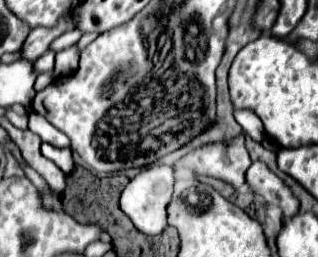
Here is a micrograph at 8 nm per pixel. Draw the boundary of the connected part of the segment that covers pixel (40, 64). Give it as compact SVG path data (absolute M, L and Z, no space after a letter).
M47 51L47 53L43 53L43 57L39 57L39 59L35 61L35 69L37 69L39 73L43 73L43 71L51 71L51 69L53 69L53 59L55 59L55 51Z

